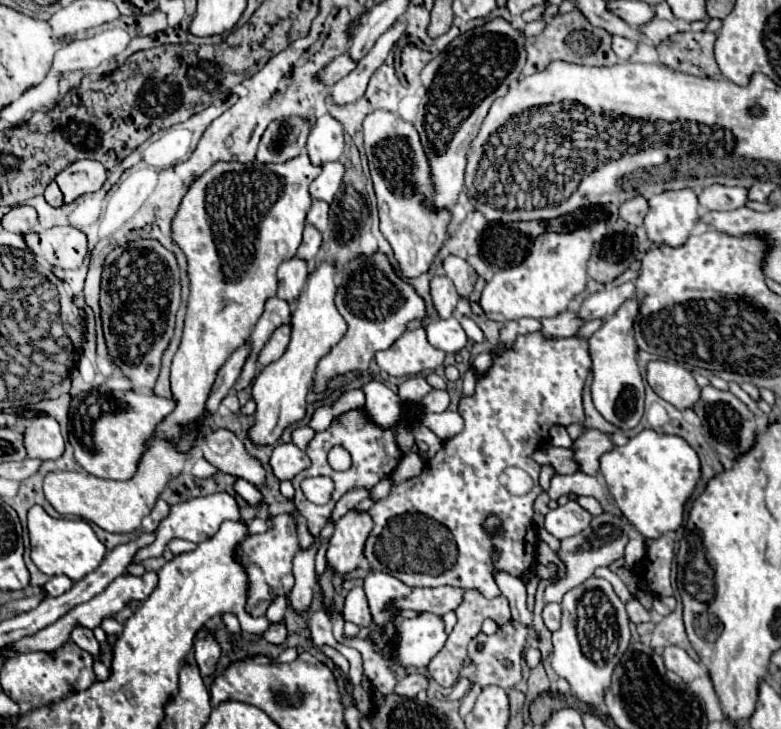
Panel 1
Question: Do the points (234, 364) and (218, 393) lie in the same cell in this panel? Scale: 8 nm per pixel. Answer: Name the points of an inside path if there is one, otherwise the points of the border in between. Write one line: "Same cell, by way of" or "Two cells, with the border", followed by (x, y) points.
Same cell, by way of (219, 391)

